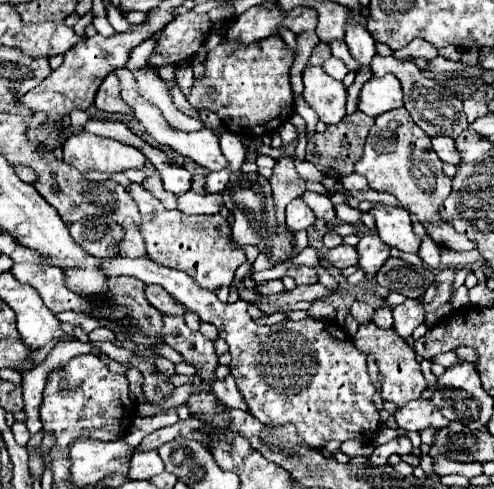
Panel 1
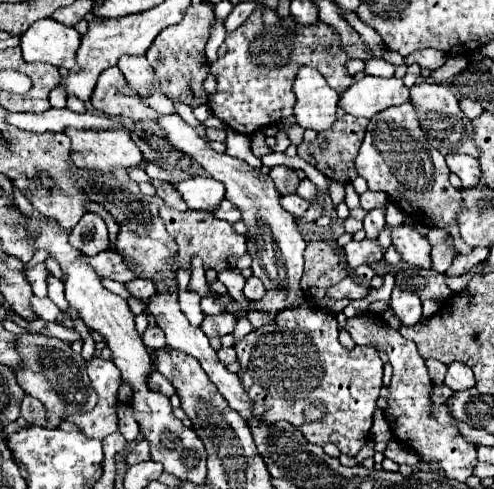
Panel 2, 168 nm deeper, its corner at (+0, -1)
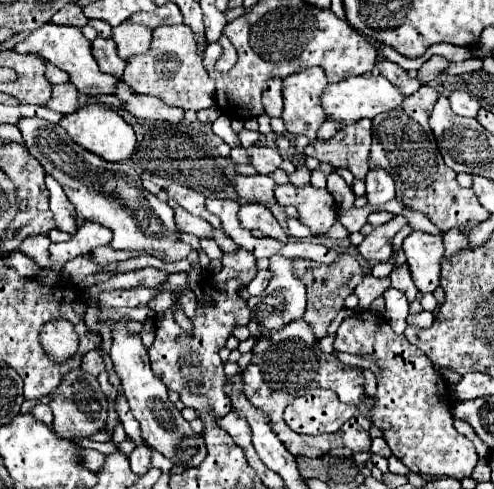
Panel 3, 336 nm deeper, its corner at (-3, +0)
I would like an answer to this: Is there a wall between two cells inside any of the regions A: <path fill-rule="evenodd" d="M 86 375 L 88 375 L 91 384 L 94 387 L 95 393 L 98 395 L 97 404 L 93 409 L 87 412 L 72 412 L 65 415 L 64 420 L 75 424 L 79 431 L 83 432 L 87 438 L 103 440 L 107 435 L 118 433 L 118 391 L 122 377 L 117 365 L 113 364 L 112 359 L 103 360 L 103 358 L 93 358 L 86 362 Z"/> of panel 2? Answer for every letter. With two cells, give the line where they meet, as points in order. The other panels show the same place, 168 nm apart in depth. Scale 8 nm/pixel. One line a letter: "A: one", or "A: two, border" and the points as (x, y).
A: one

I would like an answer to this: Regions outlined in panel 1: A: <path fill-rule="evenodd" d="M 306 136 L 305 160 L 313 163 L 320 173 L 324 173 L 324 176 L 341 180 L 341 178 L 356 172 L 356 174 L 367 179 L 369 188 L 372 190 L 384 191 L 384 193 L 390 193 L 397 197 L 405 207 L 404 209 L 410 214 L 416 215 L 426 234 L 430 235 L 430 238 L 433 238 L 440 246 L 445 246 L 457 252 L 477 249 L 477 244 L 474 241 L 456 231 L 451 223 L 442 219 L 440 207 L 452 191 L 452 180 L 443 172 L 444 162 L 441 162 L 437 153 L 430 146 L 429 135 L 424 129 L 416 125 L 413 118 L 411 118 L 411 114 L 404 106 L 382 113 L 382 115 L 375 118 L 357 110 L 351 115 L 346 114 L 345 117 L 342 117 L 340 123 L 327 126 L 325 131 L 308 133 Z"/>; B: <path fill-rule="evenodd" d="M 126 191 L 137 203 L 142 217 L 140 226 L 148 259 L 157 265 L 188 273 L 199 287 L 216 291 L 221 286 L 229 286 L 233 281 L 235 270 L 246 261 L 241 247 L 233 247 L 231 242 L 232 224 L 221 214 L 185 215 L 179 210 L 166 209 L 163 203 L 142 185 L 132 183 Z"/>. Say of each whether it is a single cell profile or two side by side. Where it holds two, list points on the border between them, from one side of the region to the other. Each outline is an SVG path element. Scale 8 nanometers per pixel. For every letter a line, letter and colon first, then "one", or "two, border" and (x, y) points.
A: two, border (374, 118), (374, 122), (366, 134), (362, 152), (353, 165), (354, 171)
B: one

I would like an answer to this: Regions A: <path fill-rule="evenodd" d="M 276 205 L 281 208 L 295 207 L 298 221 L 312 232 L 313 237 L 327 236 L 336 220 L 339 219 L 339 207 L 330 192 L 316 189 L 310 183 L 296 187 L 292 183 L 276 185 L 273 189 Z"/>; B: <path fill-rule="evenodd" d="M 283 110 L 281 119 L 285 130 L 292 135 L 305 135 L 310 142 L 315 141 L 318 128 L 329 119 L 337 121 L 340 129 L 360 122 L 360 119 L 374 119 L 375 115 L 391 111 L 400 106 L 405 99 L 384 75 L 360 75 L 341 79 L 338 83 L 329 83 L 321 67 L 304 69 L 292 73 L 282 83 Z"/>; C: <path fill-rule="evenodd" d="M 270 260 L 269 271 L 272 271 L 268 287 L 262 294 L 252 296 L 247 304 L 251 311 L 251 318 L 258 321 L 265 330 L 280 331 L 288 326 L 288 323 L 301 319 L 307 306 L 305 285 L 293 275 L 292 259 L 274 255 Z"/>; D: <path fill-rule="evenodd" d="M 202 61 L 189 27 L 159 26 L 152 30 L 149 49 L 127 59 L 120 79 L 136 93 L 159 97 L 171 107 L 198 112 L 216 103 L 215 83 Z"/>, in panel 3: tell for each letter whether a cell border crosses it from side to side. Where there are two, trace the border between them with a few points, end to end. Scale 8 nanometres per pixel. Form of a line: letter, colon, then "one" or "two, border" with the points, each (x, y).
A: one
B: two, border (329, 83), (320, 93), (319, 97), (325, 119)
C: one
D: one

